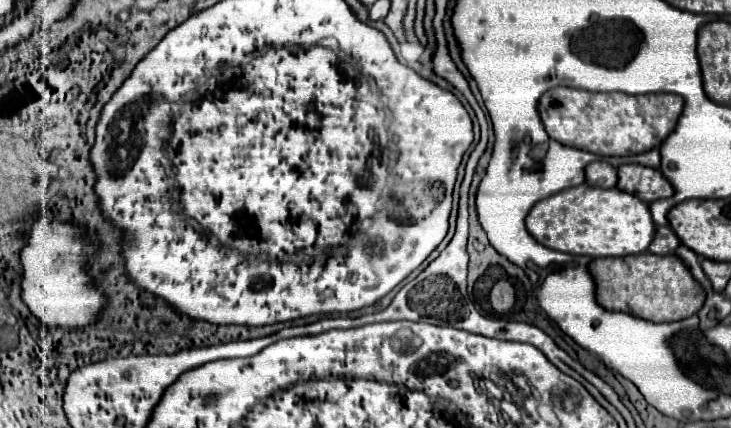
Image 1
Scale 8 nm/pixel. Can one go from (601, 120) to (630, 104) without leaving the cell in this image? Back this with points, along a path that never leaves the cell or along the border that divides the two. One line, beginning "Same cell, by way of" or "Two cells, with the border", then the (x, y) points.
Same cell, by way of (609, 115)

